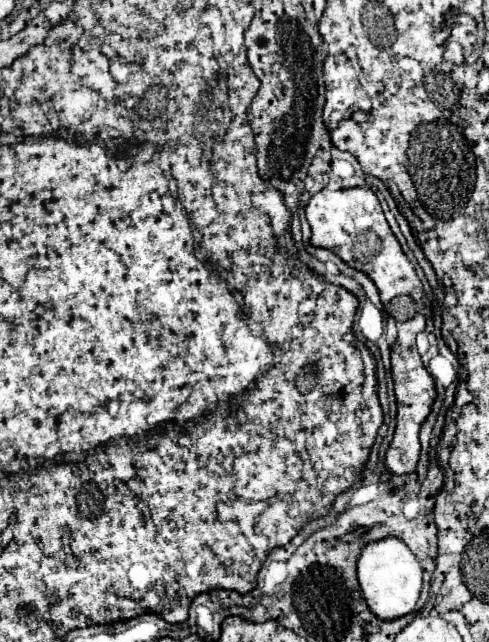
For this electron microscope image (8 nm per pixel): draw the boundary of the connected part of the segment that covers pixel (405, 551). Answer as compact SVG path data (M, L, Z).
M394 536L368 542L358 558L358 582L368 608L380 620L396 620L414 610L422 588L422 566L412 550Z

